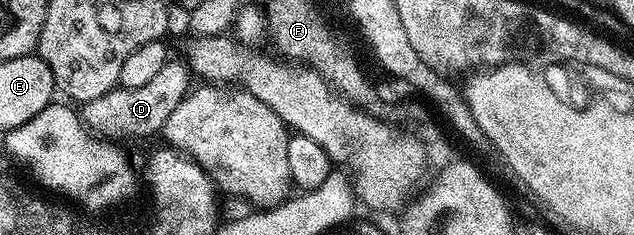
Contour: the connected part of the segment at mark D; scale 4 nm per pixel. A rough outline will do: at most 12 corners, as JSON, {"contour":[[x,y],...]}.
{"contour":[[170,59],[143,87],[83,102],[89,130],[152,137],[193,88]]}

